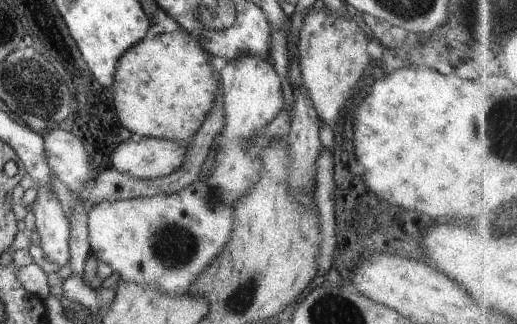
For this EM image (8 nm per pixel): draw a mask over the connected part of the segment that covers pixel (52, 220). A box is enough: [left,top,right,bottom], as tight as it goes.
[31,187,70,267]

